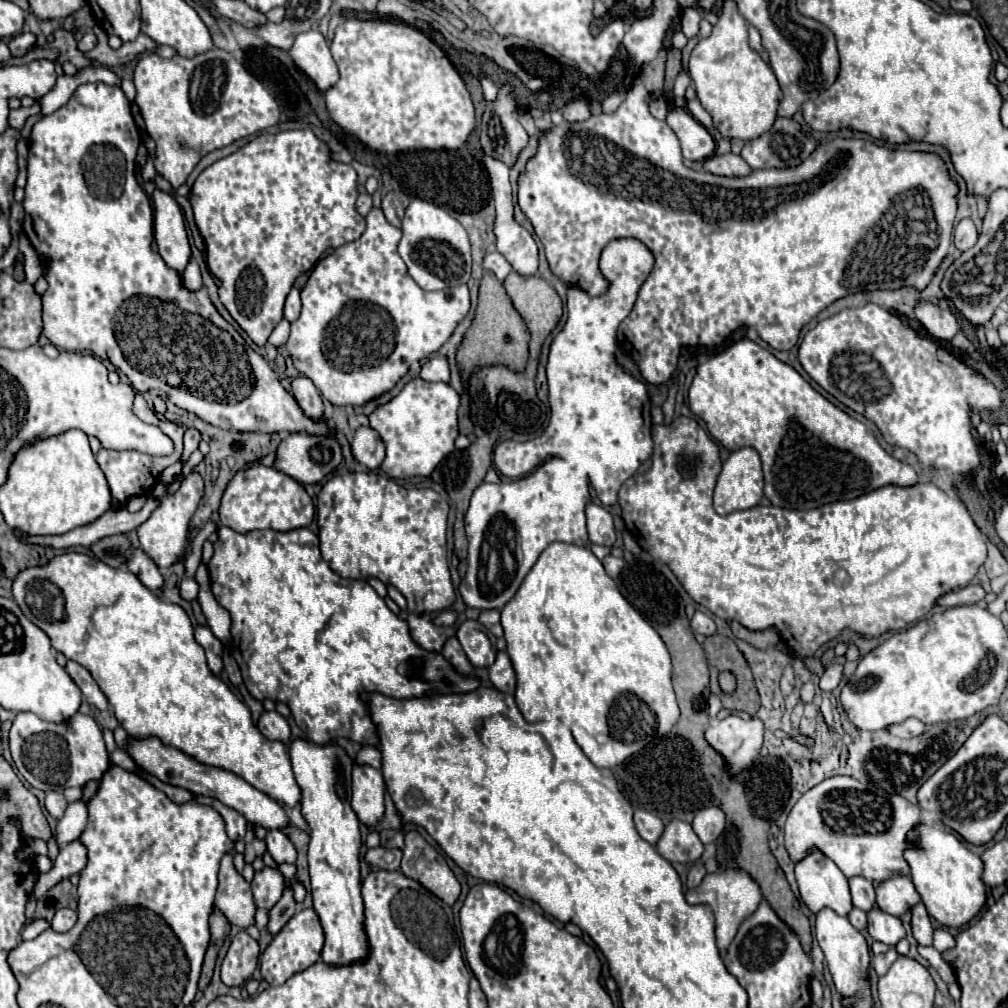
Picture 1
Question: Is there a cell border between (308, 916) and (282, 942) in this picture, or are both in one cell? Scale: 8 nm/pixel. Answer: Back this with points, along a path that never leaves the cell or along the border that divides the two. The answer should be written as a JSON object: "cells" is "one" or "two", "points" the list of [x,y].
{"cells":"one","points":[[290,937],[280,937]]}

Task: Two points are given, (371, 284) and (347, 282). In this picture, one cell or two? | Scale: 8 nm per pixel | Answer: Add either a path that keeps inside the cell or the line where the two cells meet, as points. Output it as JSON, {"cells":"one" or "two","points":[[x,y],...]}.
{"cells":"one","points":[[365,294],[351,290]]}

